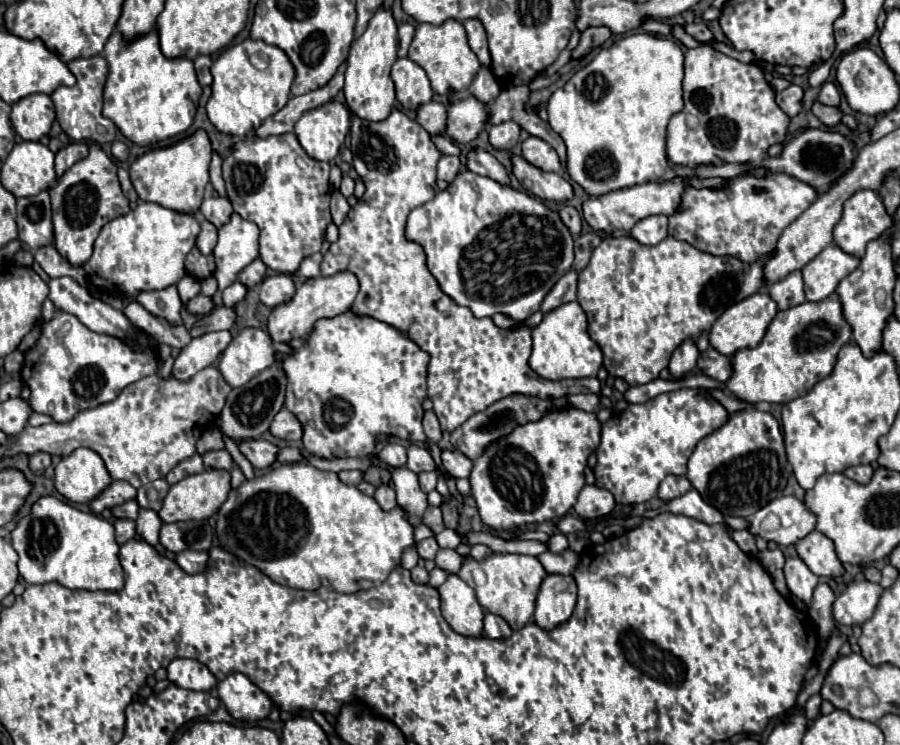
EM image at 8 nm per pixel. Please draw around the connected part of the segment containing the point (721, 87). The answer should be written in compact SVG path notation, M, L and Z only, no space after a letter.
M700 45L684 53L684 109L674 113L668 123L666 155L670 163L678 165L724 165L724 163L760 163L768 153L770 145L782 143L790 117L776 105L774 89L766 83L764 73L758 65L740 63L712 45Z

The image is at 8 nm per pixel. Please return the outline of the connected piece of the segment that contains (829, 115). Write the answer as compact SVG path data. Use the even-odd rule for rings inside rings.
M814 101L814 105L812 105L812 113L814 113L824 125L836 125L836 123L840 121L840 109L836 109L836 107L826 107L826 105L818 103L818 101Z

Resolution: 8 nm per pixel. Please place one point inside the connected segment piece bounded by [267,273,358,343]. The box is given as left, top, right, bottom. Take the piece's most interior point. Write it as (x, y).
(322, 297)

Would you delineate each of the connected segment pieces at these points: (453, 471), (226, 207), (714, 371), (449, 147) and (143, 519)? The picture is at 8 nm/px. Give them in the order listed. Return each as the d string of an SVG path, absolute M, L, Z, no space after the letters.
M442 451L442 465L450 473L450 477L468 477L472 469L472 461L466 459L460 451Z
M212 197L212 199L204 199L202 201L200 213L212 225L222 227L222 223L226 223L226 219L230 219L230 215L232 215L232 205L224 197Z
M708 347L704 353L700 353L698 357L698 365L696 365L704 375L716 379L716 381L726 381L732 373L732 365L730 365L730 357L718 353L716 349Z
M444 135L431 136L437 149L444 155L459 156L459 146Z
M140 509L140 515L136 519L136 533L150 545L158 543L158 533L160 533L162 521L158 519L158 513L152 509Z

